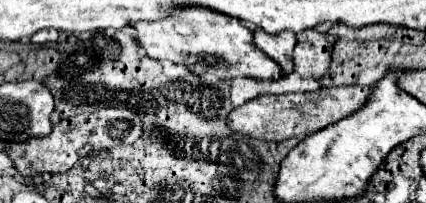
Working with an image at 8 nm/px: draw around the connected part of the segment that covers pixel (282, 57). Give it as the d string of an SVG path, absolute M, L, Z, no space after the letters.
M255 28L253 40L269 58L273 58L285 70L285 74L293 72L291 54L293 54L293 46L297 44L297 38L293 32L269 34L269 32L263 32L261 28Z

